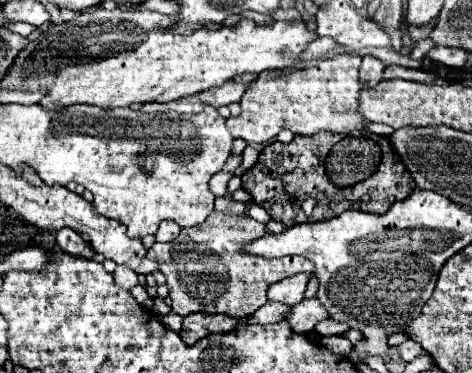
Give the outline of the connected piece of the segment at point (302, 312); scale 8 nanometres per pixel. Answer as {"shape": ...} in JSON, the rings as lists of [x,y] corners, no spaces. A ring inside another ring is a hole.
{"shape":[[[308,298],[308,300],[302,300],[300,304],[292,306],[292,314],[286,320],[294,328],[294,332],[308,334],[314,330],[314,326],[318,322],[322,322],[326,318],[330,318],[330,316],[328,316],[328,310],[320,304],[320,300]]]}

